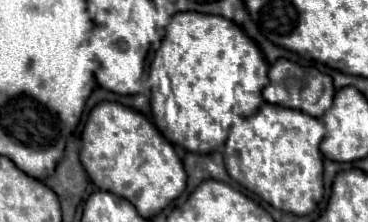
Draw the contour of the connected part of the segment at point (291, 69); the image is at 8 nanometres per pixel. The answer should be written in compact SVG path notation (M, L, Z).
M278 59L270 67L268 75L270 75L270 85L262 91L264 101L278 103L280 107L294 107L296 111L302 111L316 119L320 119L330 109L334 99L334 85L332 85L332 79L320 73L316 67L302 67L288 59Z

